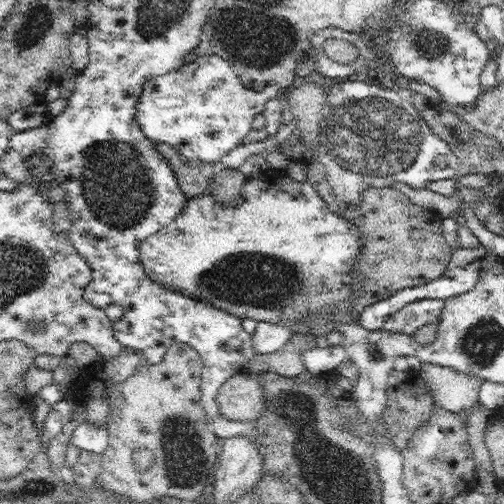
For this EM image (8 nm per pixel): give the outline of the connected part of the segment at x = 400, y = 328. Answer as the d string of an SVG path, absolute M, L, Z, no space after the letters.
M426 298L412 302L388 318L383 329L390 334L403 333L413 336L422 326L438 323L444 301L444 299Z

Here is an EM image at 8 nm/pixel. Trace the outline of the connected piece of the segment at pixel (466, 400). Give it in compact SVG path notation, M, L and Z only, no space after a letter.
M428 363L421 364L418 374L426 381L433 403L440 405L440 408L462 415L479 405L478 390L482 379Z

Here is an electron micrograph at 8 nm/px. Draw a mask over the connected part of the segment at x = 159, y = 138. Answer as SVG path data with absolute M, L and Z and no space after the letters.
M210 52L187 65L180 66L175 71L152 77L144 84L136 104L135 119L144 136L156 143L165 142L175 147L180 155L186 157L190 165L208 164L220 161L222 156L242 144L242 140L253 129L254 116L263 112L268 100L283 97L284 93L274 81L268 82L262 90L252 90L251 86L244 86L231 67L231 63Z

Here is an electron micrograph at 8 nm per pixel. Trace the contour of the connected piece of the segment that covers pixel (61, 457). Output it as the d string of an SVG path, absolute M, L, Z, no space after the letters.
M72 412L72 417L64 425L62 433L50 440L46 449L46 455L49 456L52 466L57 469L62 481L70 486L75 484L75 479L73 478L73 468L68 468L65 464L65 454L68 444L71 443L73 430L80 424L76 421L76 418L77 414Z

